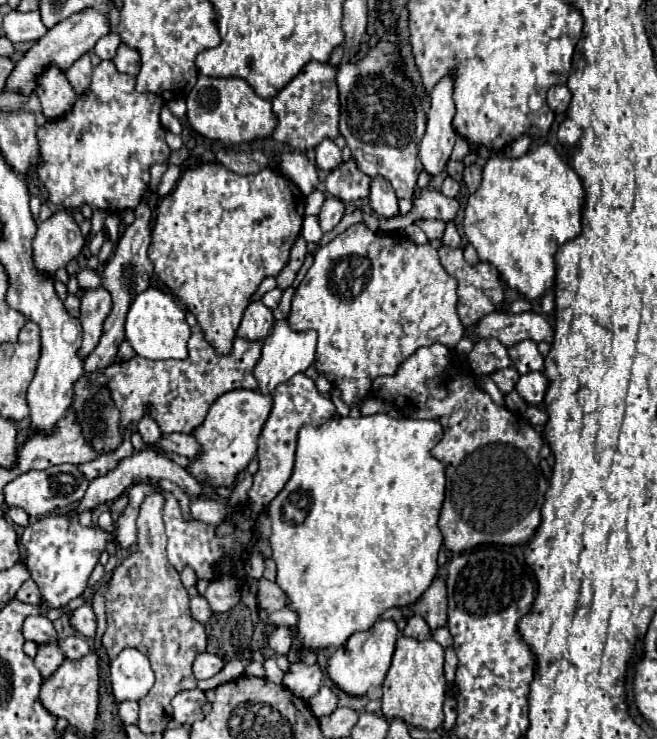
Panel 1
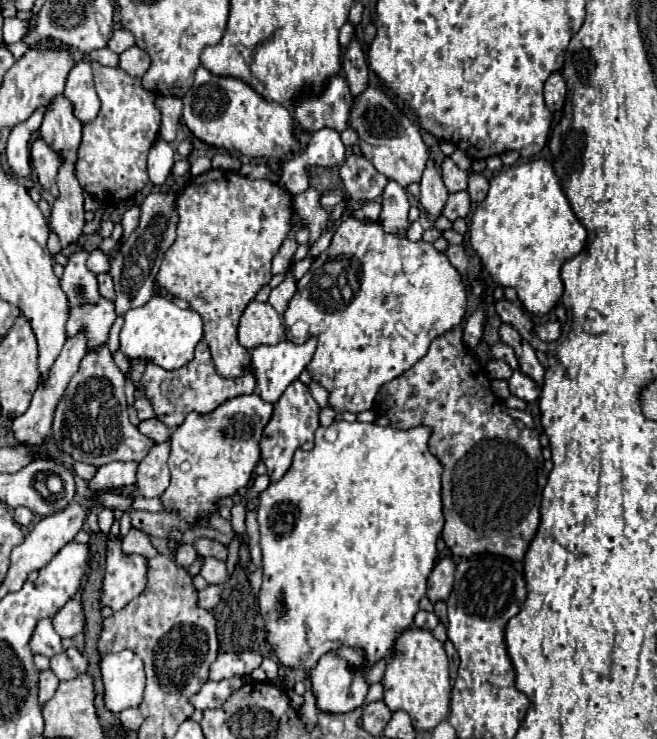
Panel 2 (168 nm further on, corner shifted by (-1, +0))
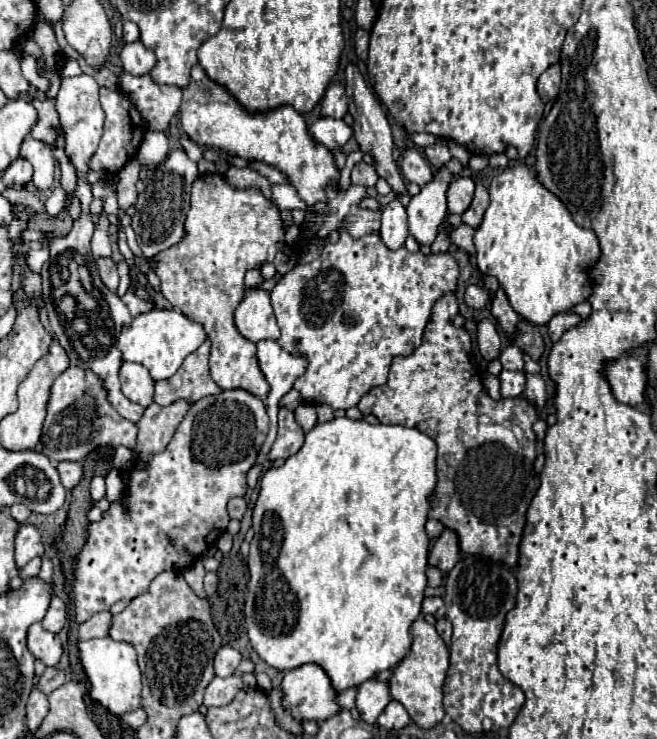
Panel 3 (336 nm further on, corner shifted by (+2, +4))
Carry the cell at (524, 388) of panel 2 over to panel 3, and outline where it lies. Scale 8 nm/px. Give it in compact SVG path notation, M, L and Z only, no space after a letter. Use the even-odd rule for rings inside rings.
M502 371L500 373L500 387L502 387L502 397L522 395L526 389L524 371Z

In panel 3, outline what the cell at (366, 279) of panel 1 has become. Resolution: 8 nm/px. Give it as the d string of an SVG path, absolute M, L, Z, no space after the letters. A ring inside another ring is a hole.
M342 223L342 225L340 225L340 229L338 229L340 235L338 235L338 239L336 239L334 243L326 243L326 247L322 249L322 255L320 255L316 261L306 263L306 265L298 263L298 265L294 267L294 271L290 271L288 275L284 275L284 277L280 279L280 283L278 283L278 285L272 289L272 293L270 293L270 295L272 295L272 307L274 307L274 313L276 313L280 331L282 331L282 335L280 335L280 339L278 339L280 347L282 347L284 351L294 353L294 355L306 355L306 357L308 357L308 367L306 367L304 375L300 375L300 377L296 379L294 387L300 391L300 395L302 395L302 399L304 399L306 403L312 403L312 405L328 403L332 409L344 409L344 411L350 409L350 407L356 407L358 401L360 401L360 397L366 395L372 387L386 383L388 369L390 369L394 357L398 357L398 355L406 357L406 355L410 355L414 349L420 347L420 343L422 343L422 333L424 333L424 329L426 329L426 325L428 325L428 321L430 321L430 317L432 317L434 303L436 303L440 297L444 297L446 293L456 293L458 277L460 277L458 263L456 263L456 259L454 259L450 253L438 253L438 255L436 255L436 253L424 255L424 253L420 253L420 251L410 253L410 251L406 249L406 245L402 245L402 247L398 247L398 249L388 249L388 247L382 243L380 233L374 231L374 233L366 233L366 235L360 237L360 239L354 239L354 237L348 233L348 227L346 227L346 225L348 225L348 223Z

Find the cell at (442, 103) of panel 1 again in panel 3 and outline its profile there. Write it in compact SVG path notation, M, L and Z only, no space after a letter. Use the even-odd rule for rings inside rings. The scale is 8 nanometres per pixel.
M444 166L444 177L436 174L432 181L420 187L420 193L414 195L406 207L410 235L414 235L418 243L430 245L436 239L438 227L446 217L446 189L452 179L452 173Z

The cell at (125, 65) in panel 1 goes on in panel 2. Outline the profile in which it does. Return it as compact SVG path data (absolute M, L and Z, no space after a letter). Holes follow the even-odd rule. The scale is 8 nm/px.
M133 45L131 49L127 49L127 51L121 53L119 67L123 71L127 71L131 77L143 77L145 71L149 69L149 65L151 65L149 55L143 49L139 49L137 45Z

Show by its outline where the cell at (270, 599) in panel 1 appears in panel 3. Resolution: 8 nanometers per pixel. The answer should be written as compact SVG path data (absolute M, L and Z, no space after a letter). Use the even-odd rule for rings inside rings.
M220 647L220 651L214 657L214 671L218 677L230 677L238 669L240 661L242 661L240 651L232 647Z

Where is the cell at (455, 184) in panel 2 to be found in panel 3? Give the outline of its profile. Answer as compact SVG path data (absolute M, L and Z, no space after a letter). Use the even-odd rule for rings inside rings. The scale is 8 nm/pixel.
M430 145L430 147L426 147L426 157L428 157L428 161L432 163L434 169L444 167L452 159L446 145Z

